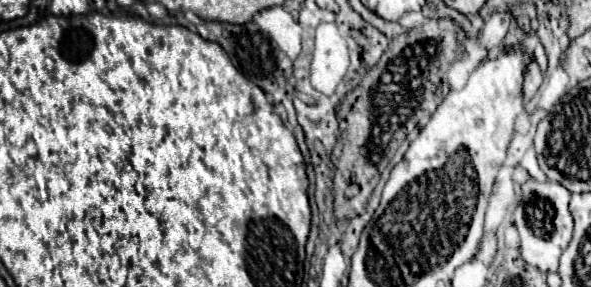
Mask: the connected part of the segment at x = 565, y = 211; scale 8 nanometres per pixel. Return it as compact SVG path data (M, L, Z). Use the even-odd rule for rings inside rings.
M529 179L523 185L525 201L515 211L515 225L521 239L521 257L525 263L541 269L541 271L557 271L559 257L563 249L571 241L573 233L573 217L569 213L571 193L557 181L537 181Z

